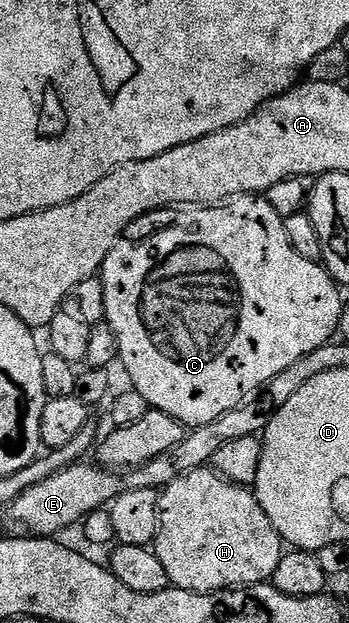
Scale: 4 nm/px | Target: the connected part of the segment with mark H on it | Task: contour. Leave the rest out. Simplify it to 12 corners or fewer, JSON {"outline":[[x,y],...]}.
{"outline":[[205,466],[160,492],[171,587],[271,581],[286,545]]}

